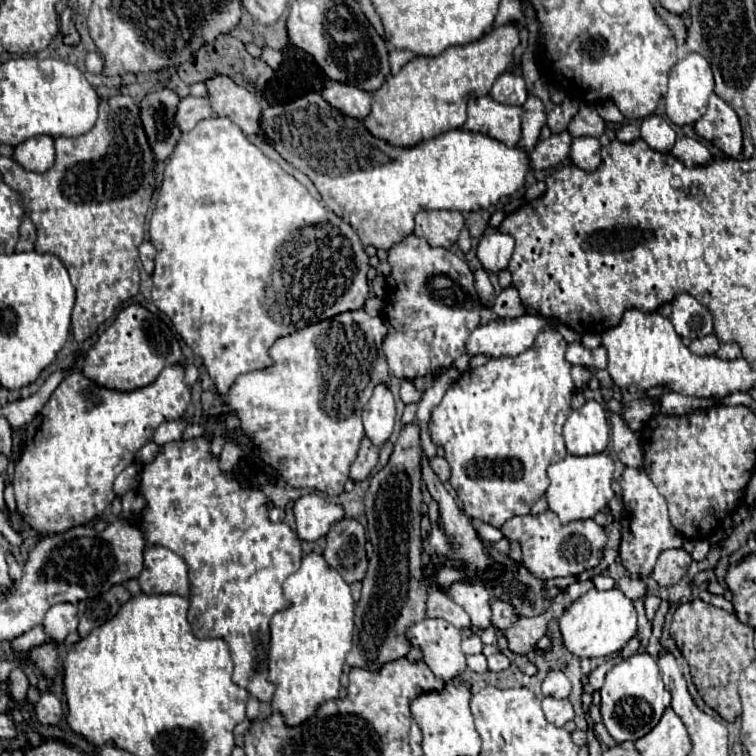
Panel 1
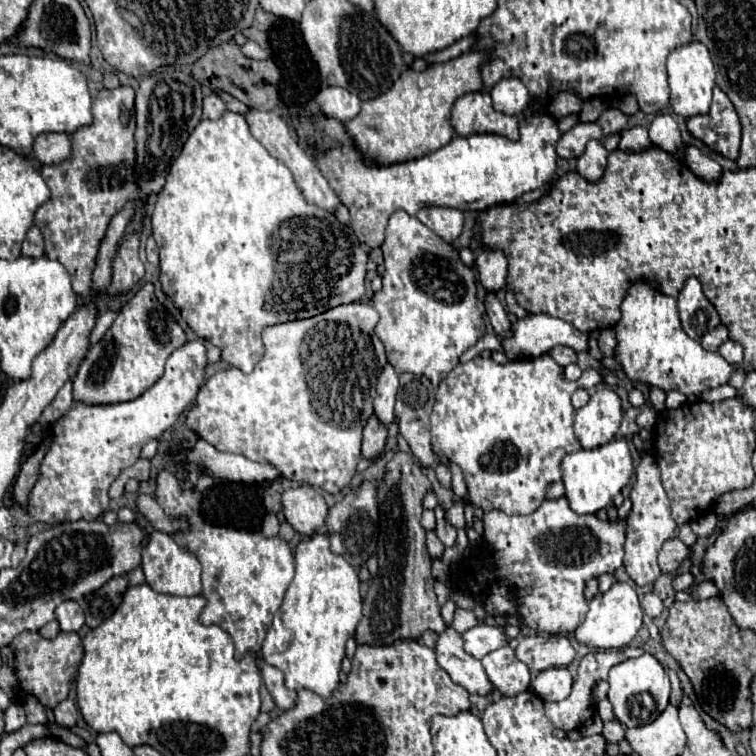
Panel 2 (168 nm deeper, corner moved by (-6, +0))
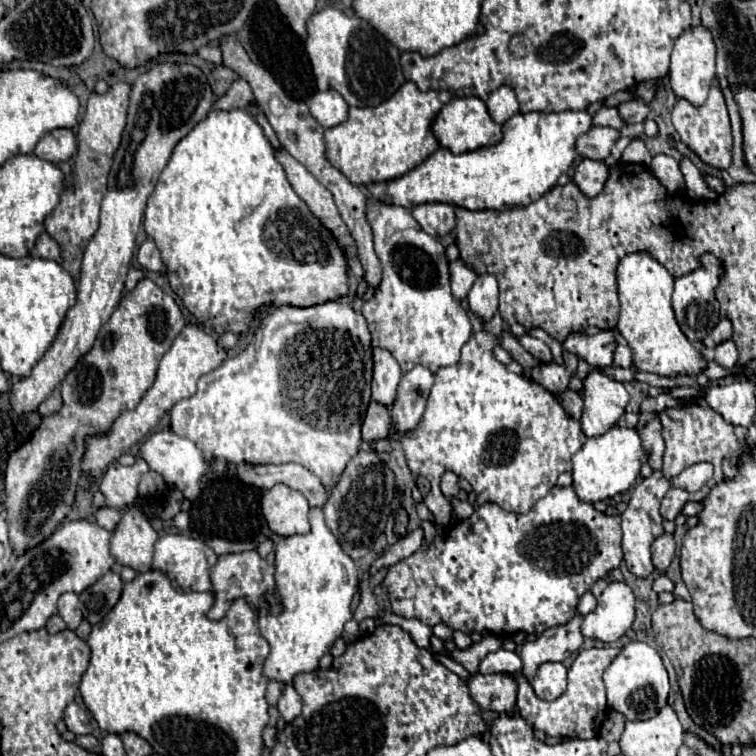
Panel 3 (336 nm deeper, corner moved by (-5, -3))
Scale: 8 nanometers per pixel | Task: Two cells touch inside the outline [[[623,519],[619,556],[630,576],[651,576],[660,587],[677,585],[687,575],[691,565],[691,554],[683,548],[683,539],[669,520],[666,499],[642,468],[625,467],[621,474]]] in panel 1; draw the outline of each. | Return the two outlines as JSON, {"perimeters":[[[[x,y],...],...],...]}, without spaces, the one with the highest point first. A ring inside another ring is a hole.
{"perimeters":[[[[625,467],[620,480],[623,489],[623,519],[620,520],[619,556],[630,576],[642,578],[653,572],[657,558],[663,551],[683,548],[684,540],[670,523],[666,499],[660,495],[642,468]]],[[[668,549],[657,558],[650,576],[660,587],[672,587],[686,577],[691,561],[691,554],[685,549]]]]}

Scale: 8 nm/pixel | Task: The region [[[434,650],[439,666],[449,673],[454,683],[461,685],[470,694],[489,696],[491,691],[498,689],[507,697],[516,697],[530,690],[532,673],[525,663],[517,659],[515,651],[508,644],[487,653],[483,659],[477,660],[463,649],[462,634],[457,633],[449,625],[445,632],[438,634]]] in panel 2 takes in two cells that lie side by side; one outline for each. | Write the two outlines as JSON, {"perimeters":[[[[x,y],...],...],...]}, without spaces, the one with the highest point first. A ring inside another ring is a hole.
{"perimeters":[[[[450,625],[445,632],[438,634],[434,650],[439,666],[449,673],[454,683],[461,685],[468,693],[489,696],[496,689],[481,661],[463,649],[462,634]]],[[[508,644],[487,653],[480,661],[491,683],[503,695],[516,697],[530,690],[532,673]]]]}

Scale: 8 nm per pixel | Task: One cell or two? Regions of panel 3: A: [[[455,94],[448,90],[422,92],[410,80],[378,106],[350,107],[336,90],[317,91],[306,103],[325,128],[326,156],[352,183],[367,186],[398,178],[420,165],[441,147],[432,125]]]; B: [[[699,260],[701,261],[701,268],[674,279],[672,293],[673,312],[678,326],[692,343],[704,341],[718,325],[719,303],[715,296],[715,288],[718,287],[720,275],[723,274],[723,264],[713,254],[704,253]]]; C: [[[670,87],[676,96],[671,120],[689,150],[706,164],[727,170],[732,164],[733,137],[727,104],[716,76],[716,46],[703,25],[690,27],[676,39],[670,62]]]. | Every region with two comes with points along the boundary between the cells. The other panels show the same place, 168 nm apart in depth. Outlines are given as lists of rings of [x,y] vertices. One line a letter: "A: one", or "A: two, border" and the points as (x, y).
A: two, border (351, 107), (345, 120), (325, 129)
B: one
C: two, border (714, 80), (710, 84), (707, 96), (701, 104), (696, 105), (686, 99), (677, 99)

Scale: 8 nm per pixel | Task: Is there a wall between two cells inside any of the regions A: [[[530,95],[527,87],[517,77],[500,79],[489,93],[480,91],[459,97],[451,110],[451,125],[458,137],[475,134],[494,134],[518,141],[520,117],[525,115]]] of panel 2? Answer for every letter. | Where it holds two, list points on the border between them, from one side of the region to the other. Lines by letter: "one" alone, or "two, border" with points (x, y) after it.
A: two, border (489, 93), (492, 106), (496, 110), (519, 117)

